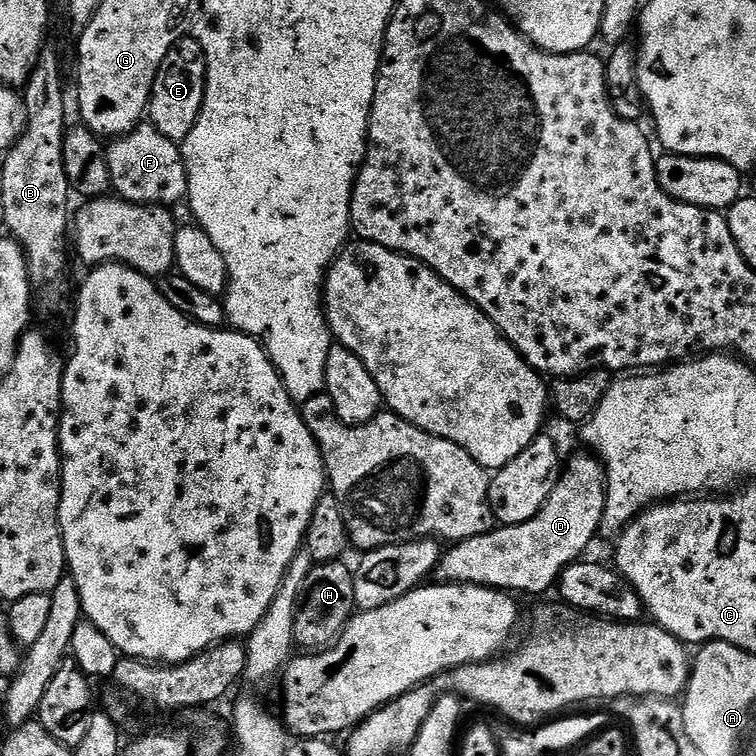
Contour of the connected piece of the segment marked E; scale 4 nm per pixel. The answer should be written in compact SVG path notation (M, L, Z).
M183 36L167 52L162 66L155 76L152 96L149 100L148 120L160 134L176 143L183 143L187 134L196 125L197 116L204 101L204 88L207 80L207 68L204 52L197 37Z

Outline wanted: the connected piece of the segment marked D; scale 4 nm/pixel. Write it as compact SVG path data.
M592 454L576 456L567 461L566 467L560 473L560 479L552 488L547 502L538 510L534 518L521 524L505 524L493 527L492 531L478 538L461 540L453 543L452 548L443 553L440 563L434 573L437 581L445 584L480 584L483 588L495 588L509 594L529 592L536 596L559 581L564 569L577 563L580 556L591 546L594 536L599 533L601 520L604 517L605 498L607 496L607 477L604 474L603 463Z

